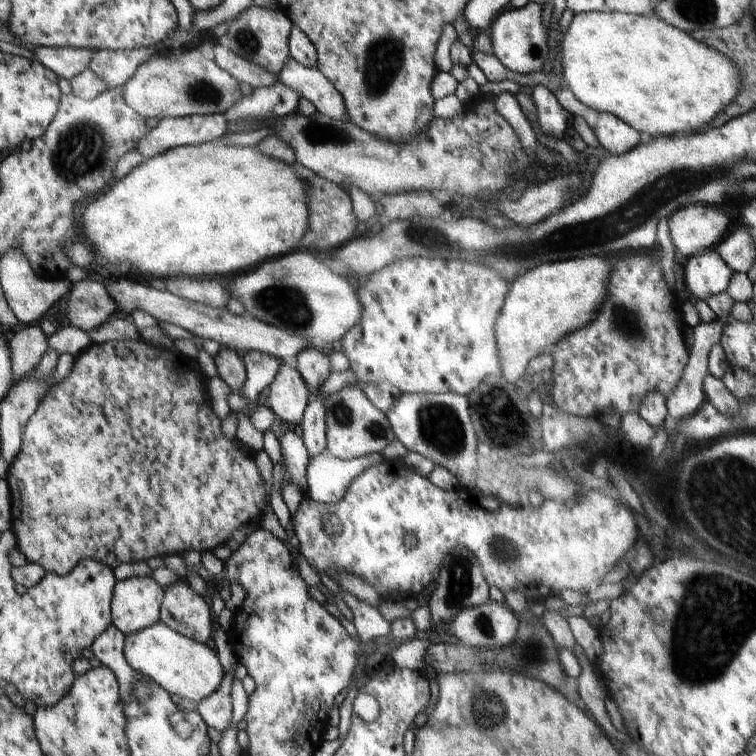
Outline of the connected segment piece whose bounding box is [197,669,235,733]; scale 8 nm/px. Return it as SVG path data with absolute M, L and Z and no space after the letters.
M227 673L222 677L218 688L211 695L203 698L202 702L198 703L198 711L202 720L207 726L212 726L218 732L227 731L231 727L231 684L233 683L235 673Z

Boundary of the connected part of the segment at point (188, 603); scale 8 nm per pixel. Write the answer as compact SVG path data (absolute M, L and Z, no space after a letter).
M182 576L165 589L159 610L159 620L178 631L178 634L194 639L197 643L210 644L214 636L214 618L212 608L208 607L204 599L190 588L187 580Z

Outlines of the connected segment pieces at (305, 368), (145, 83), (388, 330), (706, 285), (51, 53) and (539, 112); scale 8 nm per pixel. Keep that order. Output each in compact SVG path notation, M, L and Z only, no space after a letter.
M314 347L298 353L292 364L312 390L320 389L332 371L328 354Z
M198 47L182 48L182 53L170 56L152 55L145 63L142 63L136 74L123 84L124 100L144 118L152 117L176 118L187 116L224 114L233 104L236 104L243 96L240 84L234 80L225 70L222 70L214 61L205 58Z
M414 257L394 261L378 272L368 276L364 286L358 287L357 297L362 305L361 319L341 338L343 355L348 359L349 369L353 371L359 385L378 384L387 382L399 388L402 393L456 393L467 397L475 391L486 377L502 377L499 348L495 337L495 322L503 307L509 283L497 273L494 268L485 267L478 263L461 260L447 261L442 259L425 259Z
M715 248L701 251L682 262L685 288L692 292L694 302L724 294L733 270Z
M36 47L33 51L35 60L42 63L60 78L72 80L89 66L94 54L92 51L72 47Z
M536 85L533 88L532 98L535 104L534 128L549 136L563 138L569 128L569 119L573 120L569 113L556 98L556 95L544 85Z

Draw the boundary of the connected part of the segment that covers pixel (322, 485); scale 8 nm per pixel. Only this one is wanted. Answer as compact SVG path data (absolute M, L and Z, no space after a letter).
M327 450L309 459L306 497L319 503L342 500L346 488L367 468L384 462L379 452L355 459L339 459Z

